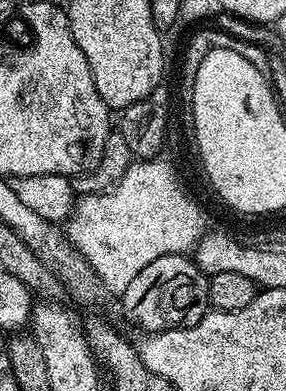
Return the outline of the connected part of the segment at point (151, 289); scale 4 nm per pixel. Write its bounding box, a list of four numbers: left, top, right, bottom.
[121,255,209,332]

